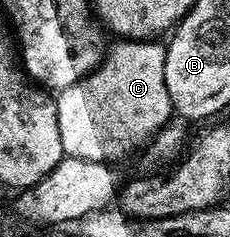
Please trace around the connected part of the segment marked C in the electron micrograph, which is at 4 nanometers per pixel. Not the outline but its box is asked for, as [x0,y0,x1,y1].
[54,39,172,162]

